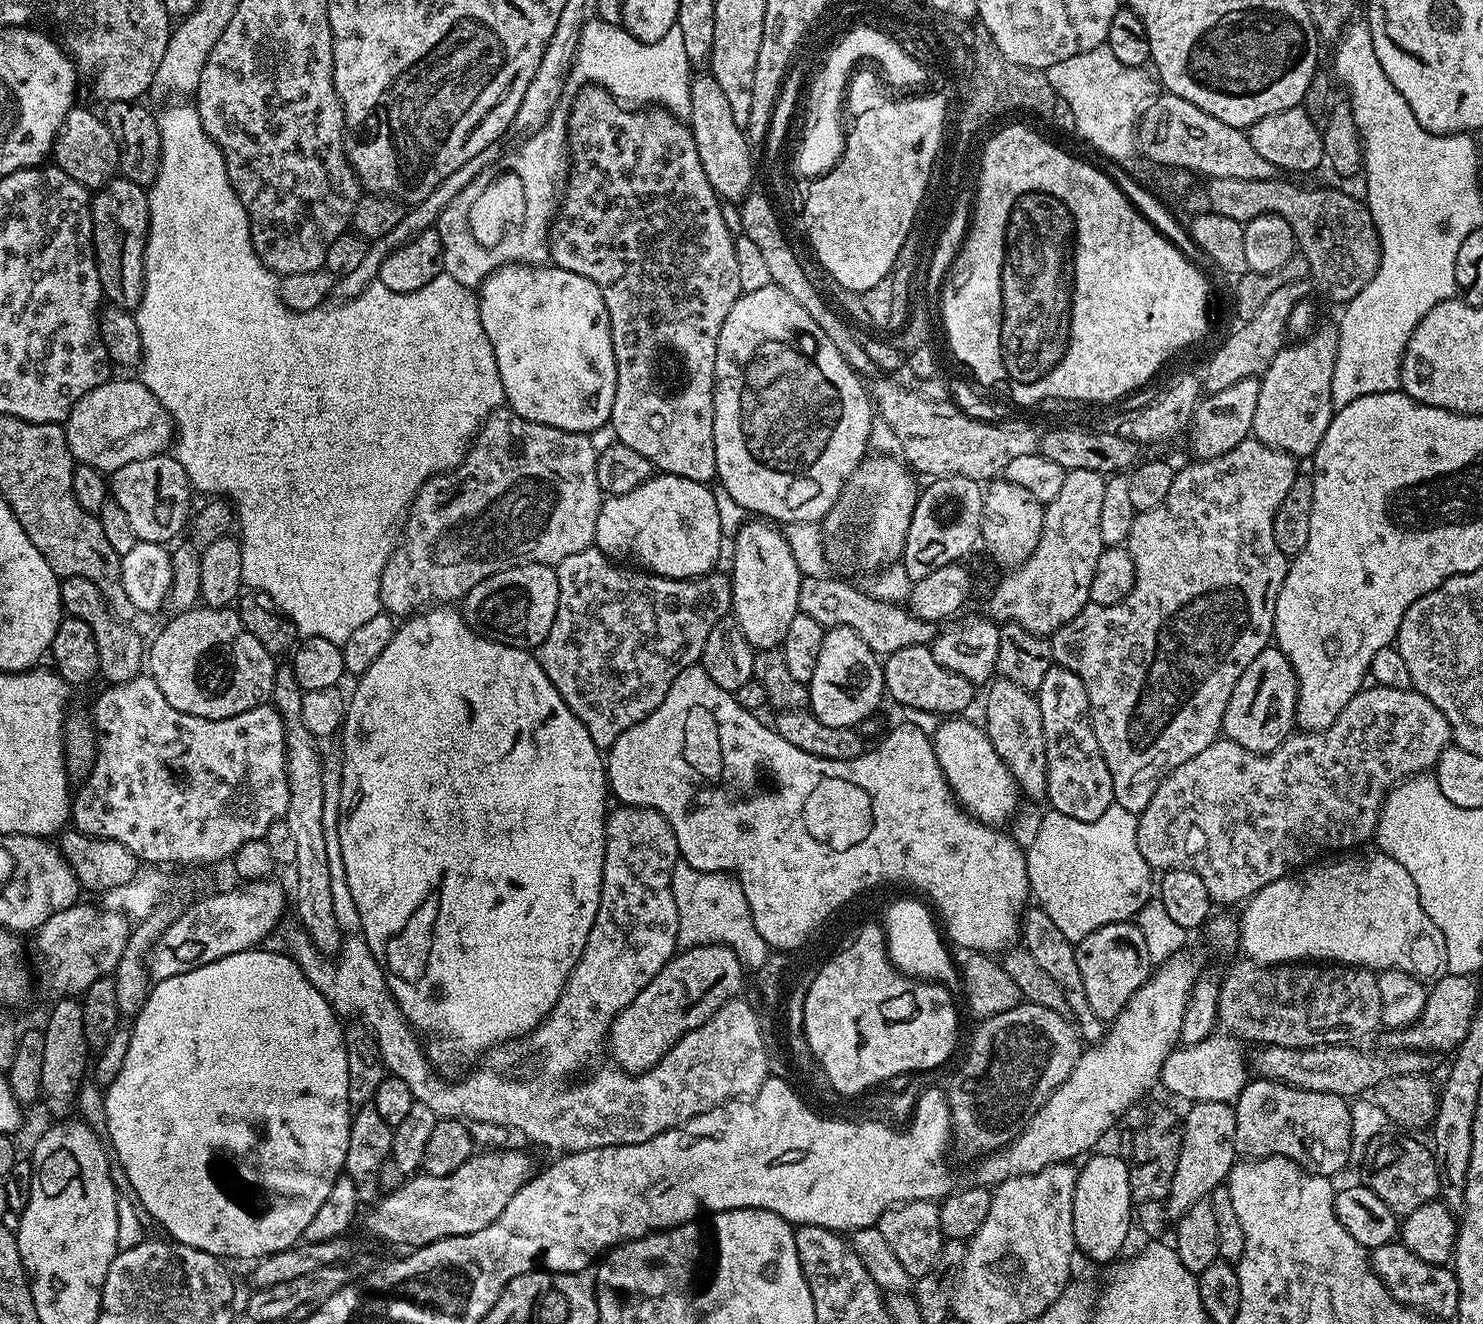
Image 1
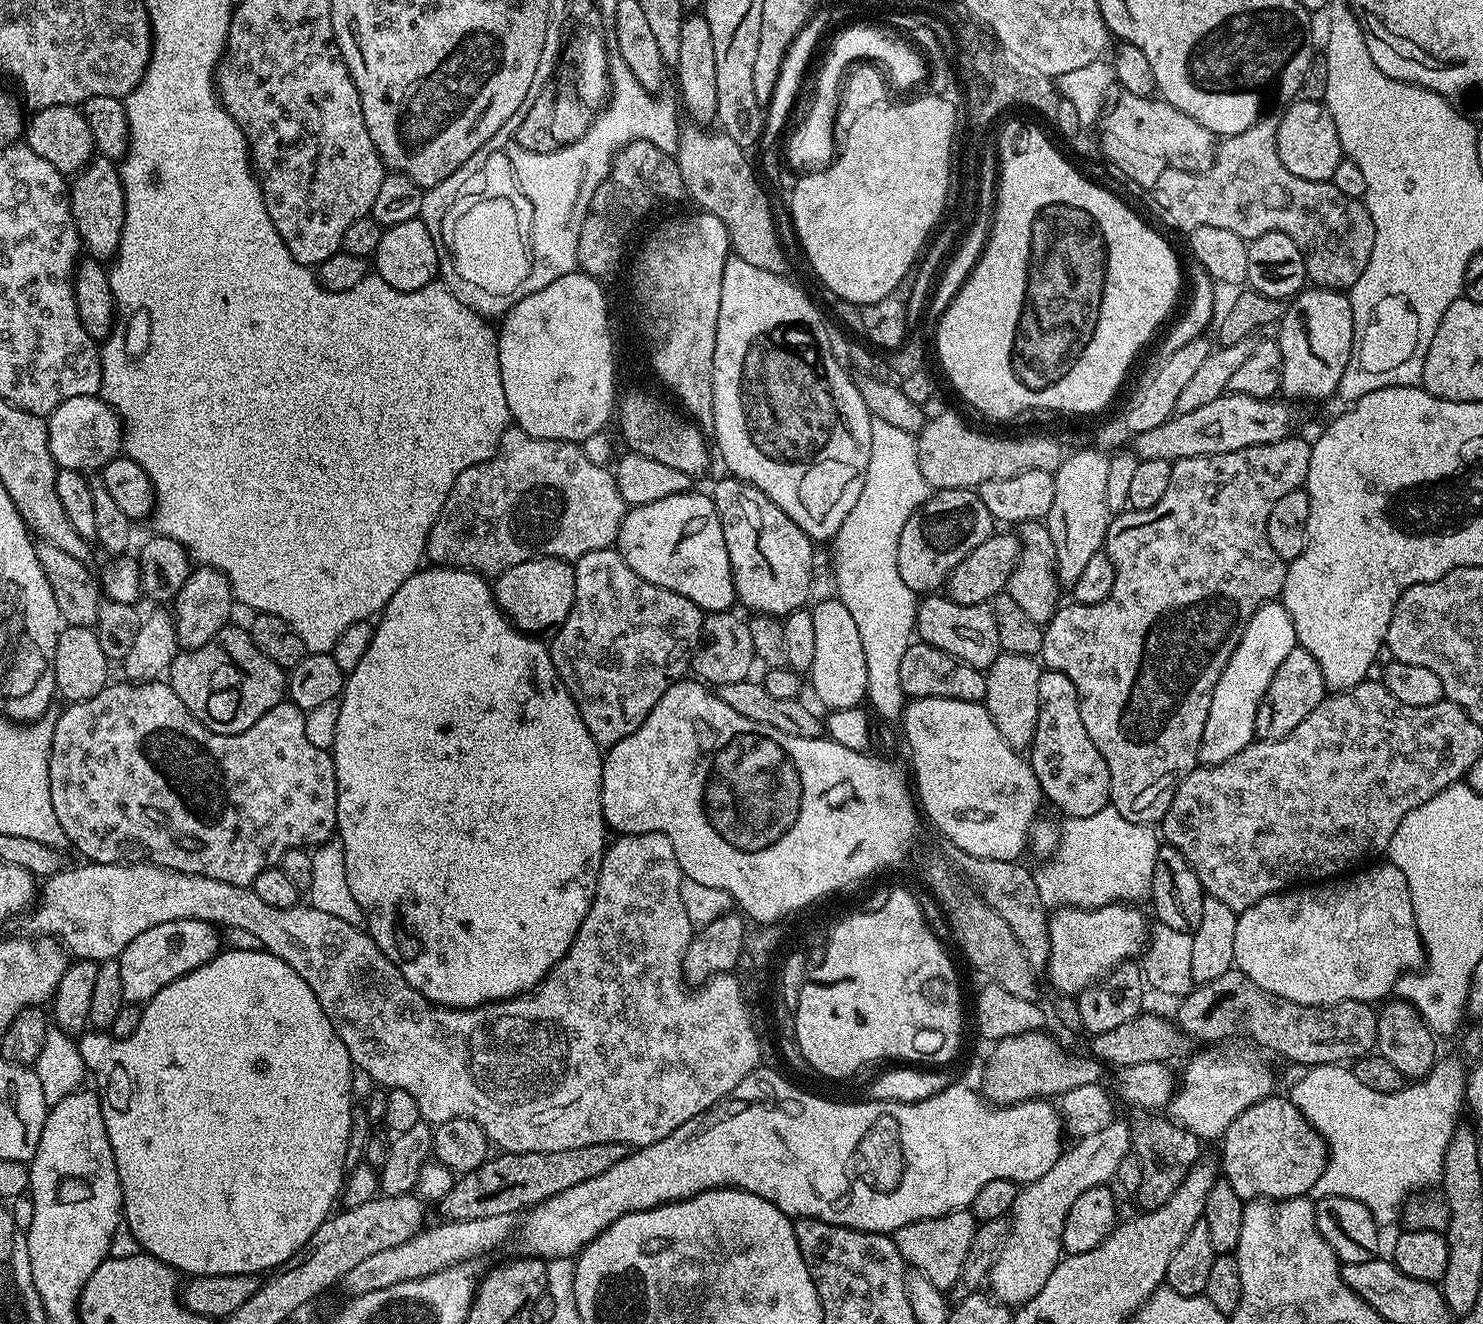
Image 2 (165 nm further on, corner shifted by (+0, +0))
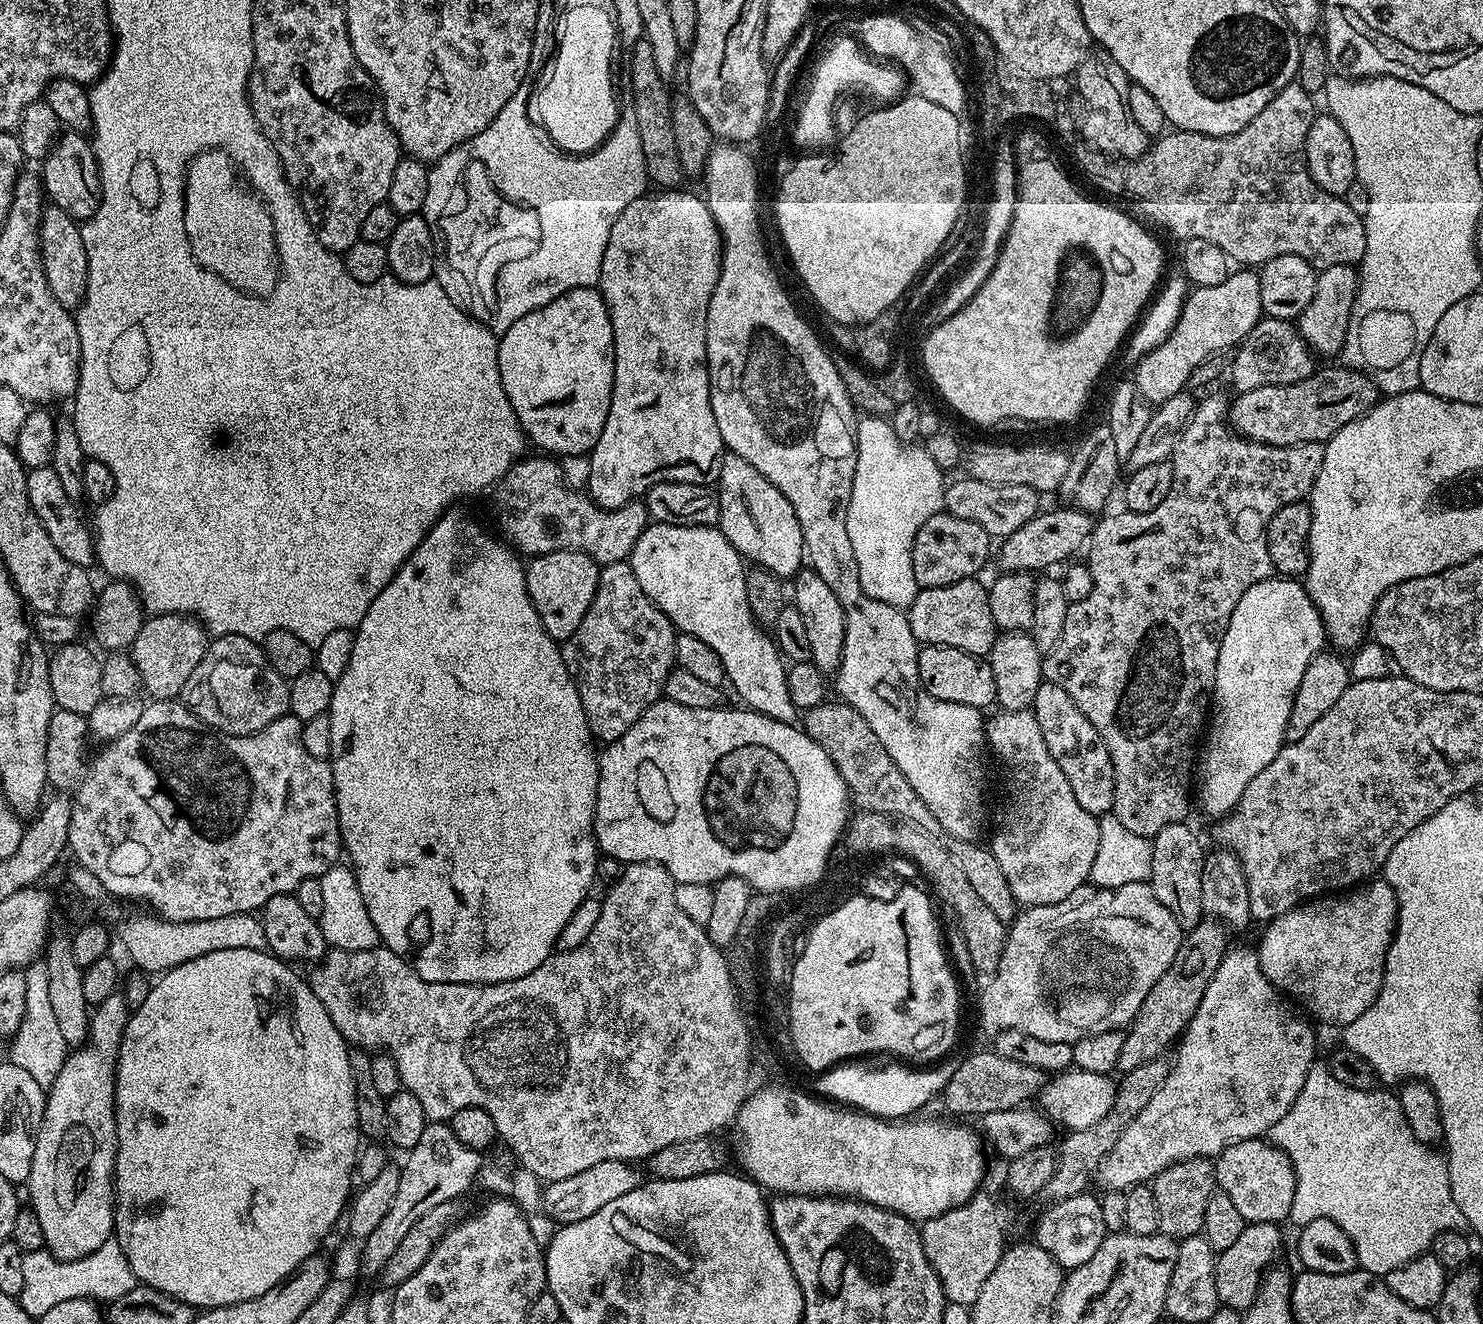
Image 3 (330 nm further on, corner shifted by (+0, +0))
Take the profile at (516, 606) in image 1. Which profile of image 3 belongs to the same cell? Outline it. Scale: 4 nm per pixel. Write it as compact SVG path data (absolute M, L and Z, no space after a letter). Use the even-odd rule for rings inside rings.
M569 548L550 554L533 556L526 564L526 590L530 594L530 602L534 602L534 610L538 610L538 618L550 634L550 638L563 642L582 626L582 618L586 610L590 610L590 602L594 602L594 594L598 590L598 578L601 565L591 560L585 552L572 552Z

